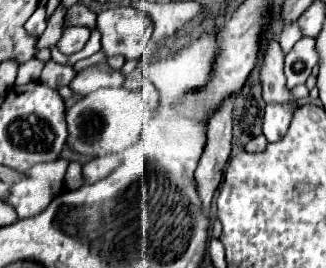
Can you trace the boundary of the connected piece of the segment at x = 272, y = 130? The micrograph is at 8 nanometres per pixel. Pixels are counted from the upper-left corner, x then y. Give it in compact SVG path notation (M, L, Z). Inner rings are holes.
M269 104L265 110L265 120L263 120L263 134L267 142L277 142L281 136L285 136L289 124L291 124L293 108L289 104Z

